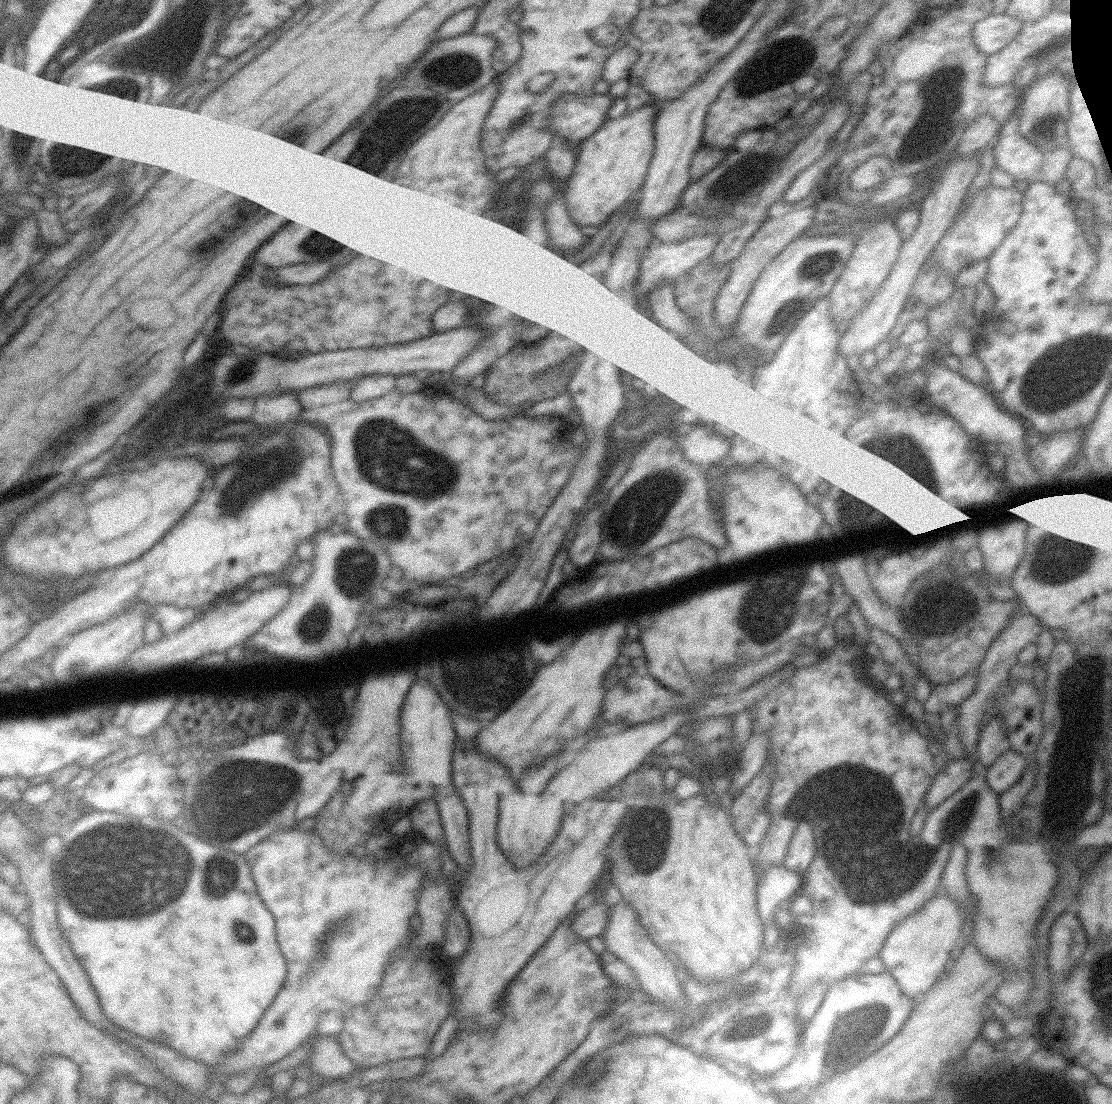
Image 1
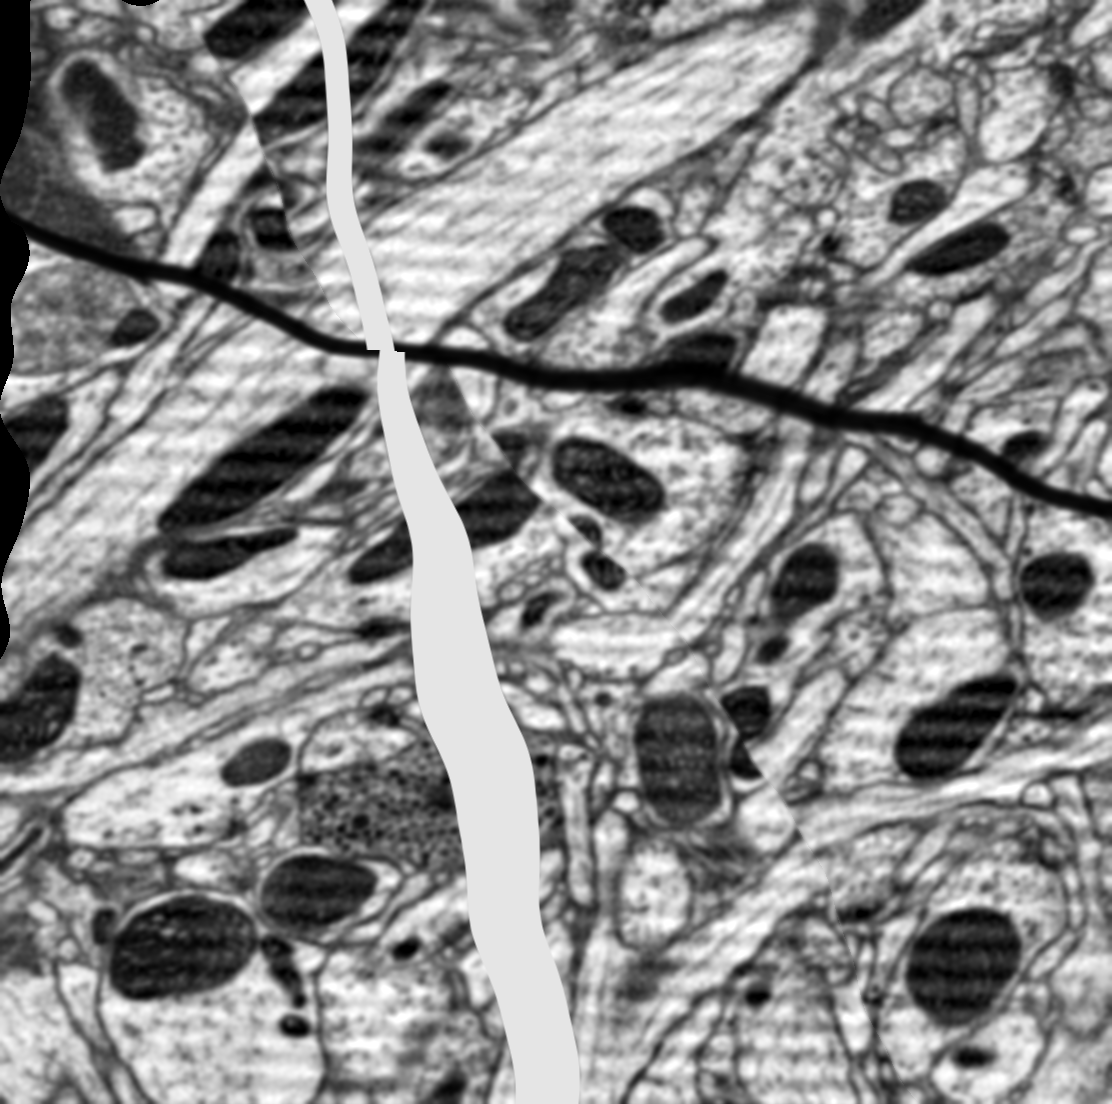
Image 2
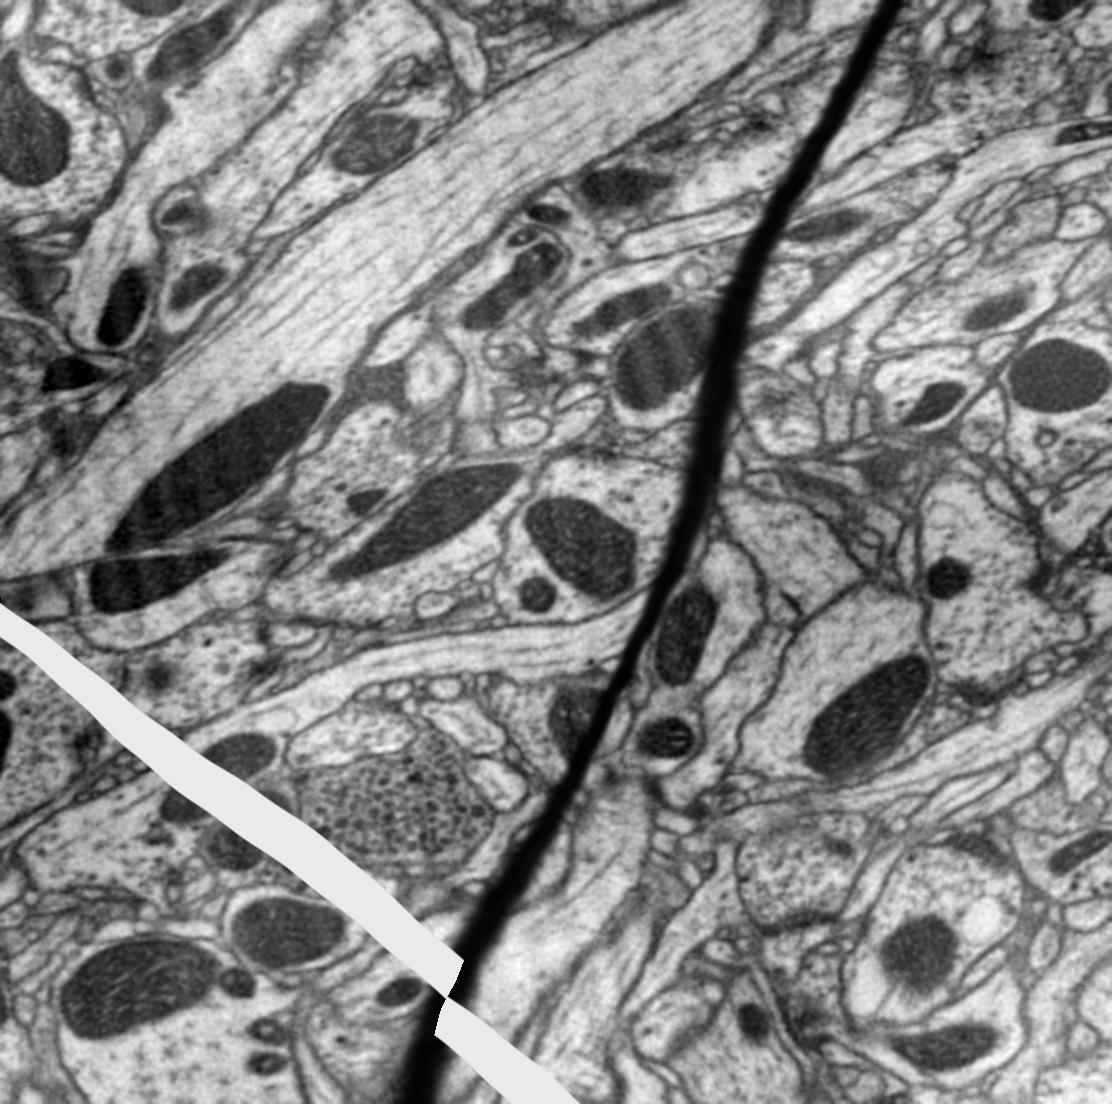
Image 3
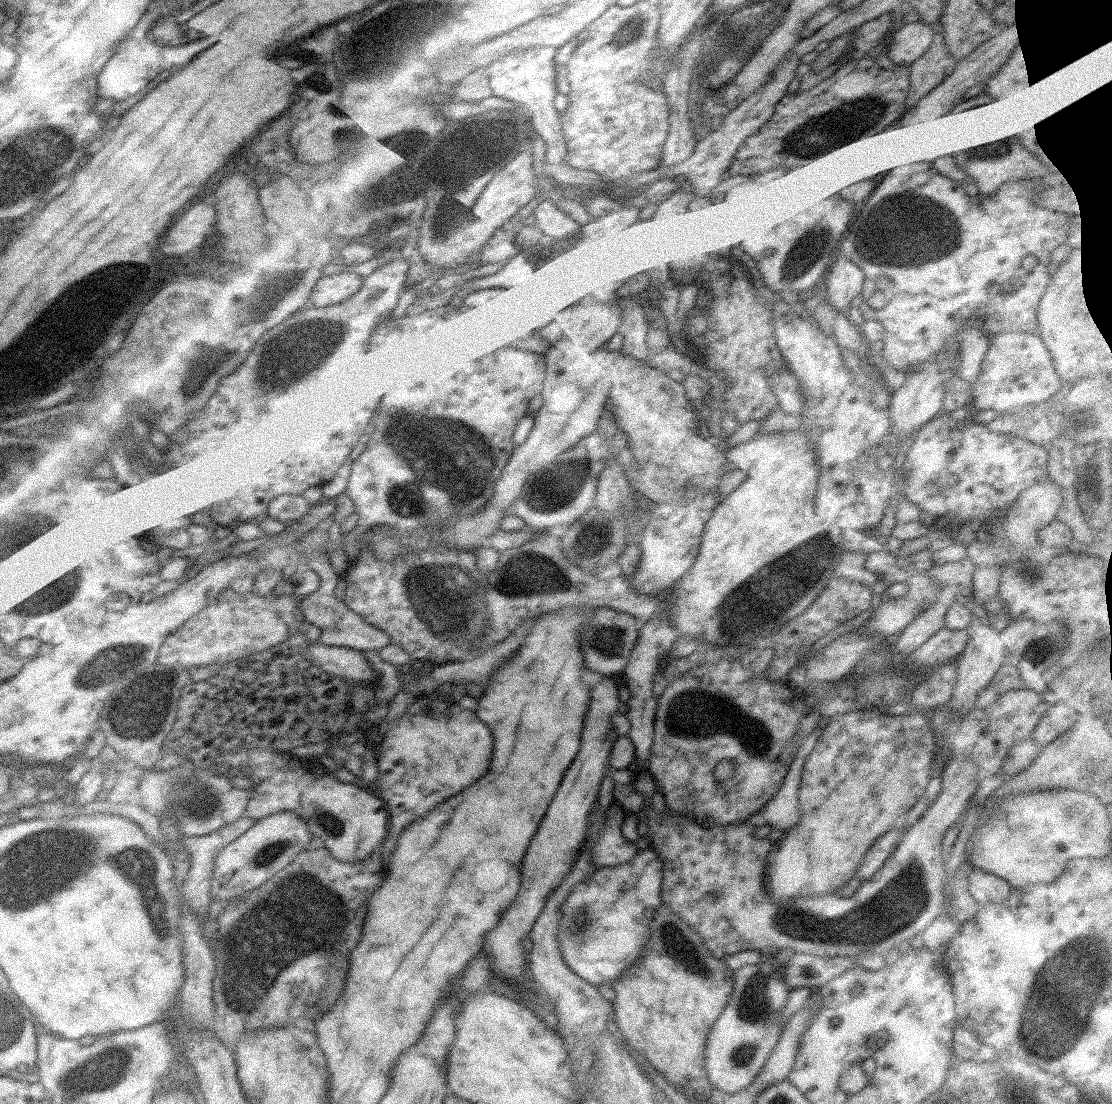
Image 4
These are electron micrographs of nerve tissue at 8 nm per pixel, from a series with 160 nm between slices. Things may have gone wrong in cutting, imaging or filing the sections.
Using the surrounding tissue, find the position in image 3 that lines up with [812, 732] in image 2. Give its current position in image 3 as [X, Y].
[726, 751]

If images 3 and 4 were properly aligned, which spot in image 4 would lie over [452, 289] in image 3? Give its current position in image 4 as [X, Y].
[264, 170]

